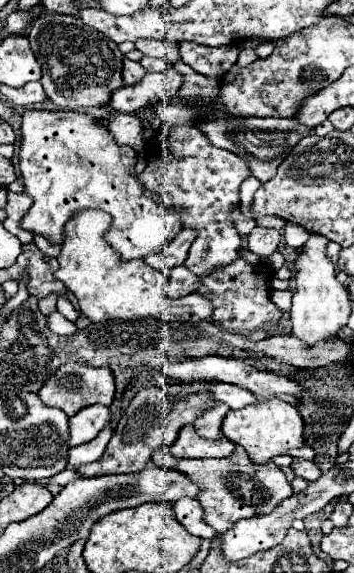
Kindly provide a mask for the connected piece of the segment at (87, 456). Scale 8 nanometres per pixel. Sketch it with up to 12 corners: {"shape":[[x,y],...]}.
{"shape":[[107,425],[97,439],[69,449],[69,465],[101,459],[113,429]]}

